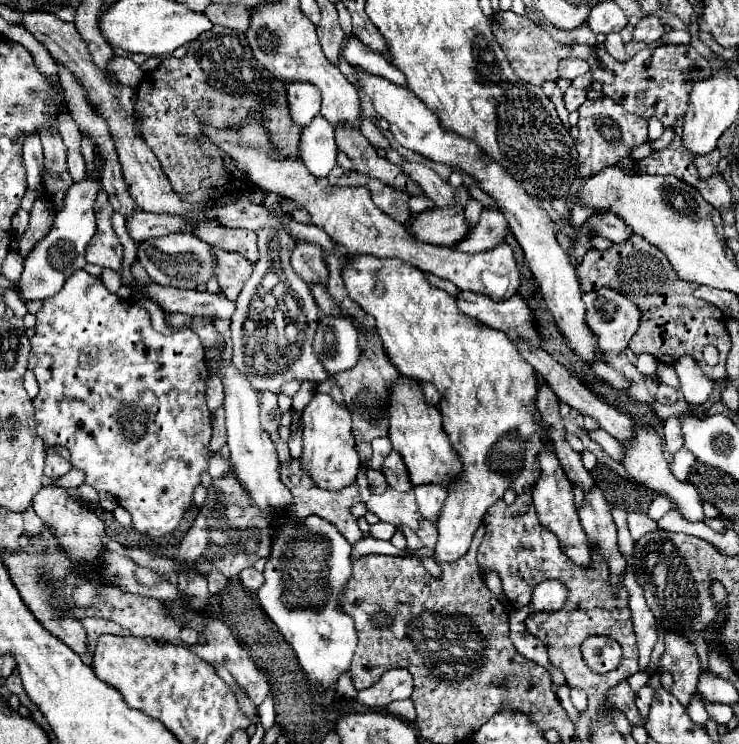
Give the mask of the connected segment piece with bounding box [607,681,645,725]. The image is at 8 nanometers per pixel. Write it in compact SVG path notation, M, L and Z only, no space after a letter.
M623 681L621 685L617 685L617 689L613 689L613 691L609 693L607 703L613 705L615 709L623 711L631 725L637 725L637 723L639 723L639 725L645 725L645 719L639 717L639 711L637 711L637 707L635 707L635 697L633 697L627 681Z

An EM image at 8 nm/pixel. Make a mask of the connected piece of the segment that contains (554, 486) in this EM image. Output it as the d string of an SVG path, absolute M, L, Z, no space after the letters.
M547 449L545 453L541 453L539 457L539 467L541 467L541 475L537 479L537 485L533 487L533 505L537 511L537 517L541 521L543 527L547 527L561 543L563 553L577 565L585 565L591 567L591 553L589 553L589 543L585 541L585 531L581 529L579 523L579 515L573 503L573 487L569 485L561 463L557 461L555 451Z

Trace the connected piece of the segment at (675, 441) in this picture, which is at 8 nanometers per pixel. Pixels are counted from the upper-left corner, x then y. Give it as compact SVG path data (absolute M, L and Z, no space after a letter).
M669 417L664 422L663 429L667 449L670 453L674 454L684 444L680 421L676 417Z

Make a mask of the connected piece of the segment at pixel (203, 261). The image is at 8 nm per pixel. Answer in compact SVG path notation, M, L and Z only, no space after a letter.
M165 235L141 241L137 247L137 259L149 273L151 281L163 287L177 287L177 289L197 289L197 285L207 283L211 277L215 277L217 265L213 247L197 239L195 235Z

